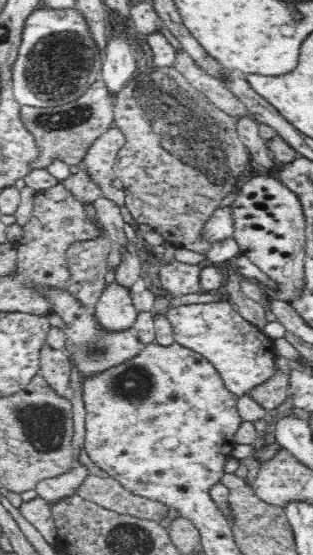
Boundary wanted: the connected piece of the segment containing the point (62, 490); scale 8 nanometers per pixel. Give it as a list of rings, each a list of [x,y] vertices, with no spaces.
[[[77,464],[73,469],[69,469],[64,474],[57,477],[51,477],[39,481],[35,485],[38,495],[46,499],[49,503],[55,503],[63,497],[75,494],[77,485],[81,485],[81,481],[89,475],[90,469],[81,464]]]

